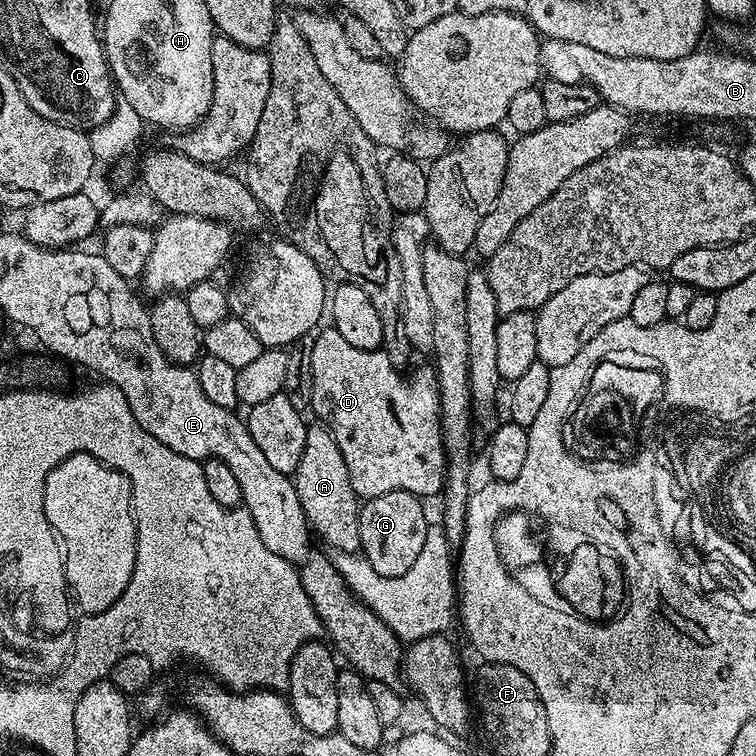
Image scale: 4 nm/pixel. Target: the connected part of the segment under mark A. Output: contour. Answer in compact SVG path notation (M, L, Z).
M313 423L306 430L306 447L302 450L302 462L298 462L296 467L294 483L309 529L319 539L321 536L331 551L359 553L362 500L356 495L354 486L350 486L350 470L346 470L346 458L342 458L338 442L334 442L330 430L323 423Z

